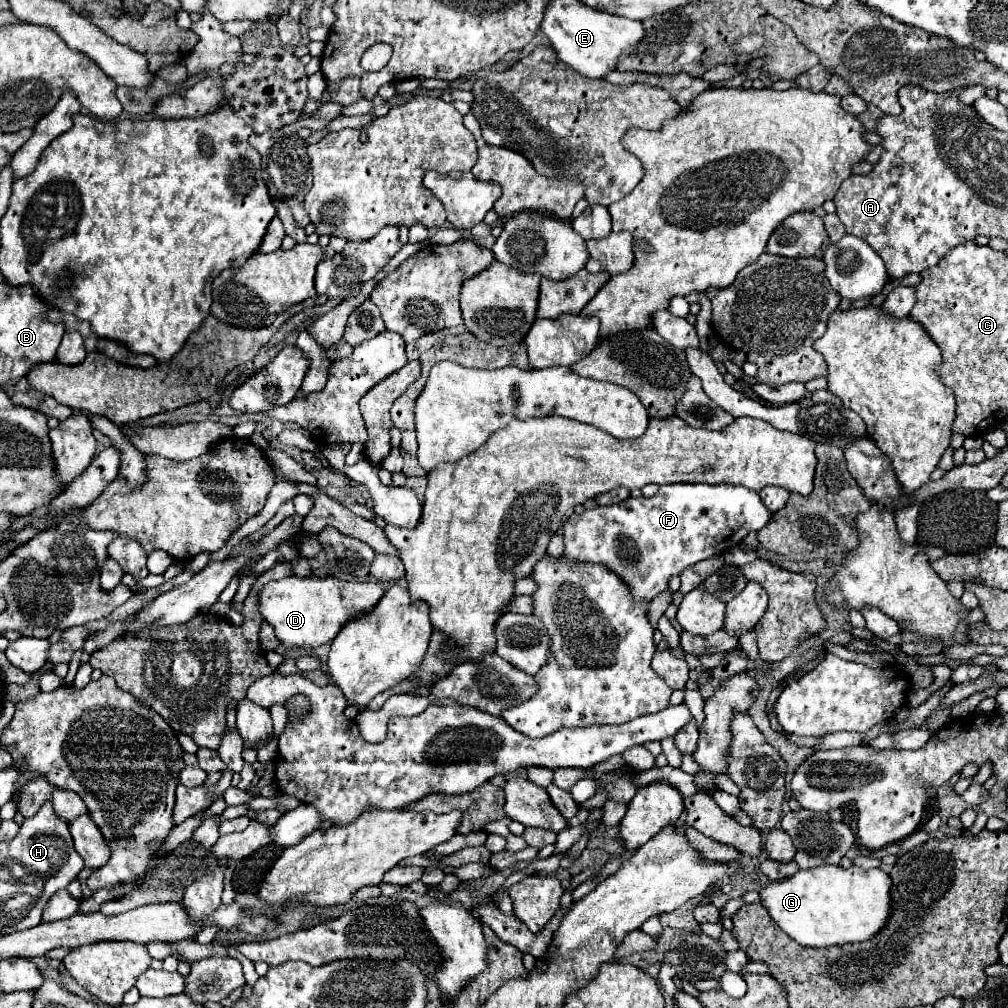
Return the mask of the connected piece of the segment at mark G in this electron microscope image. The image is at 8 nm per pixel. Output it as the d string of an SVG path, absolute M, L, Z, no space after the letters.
M821 865L813 869L799 869L795 875L783 881L769 881L761 887L761 905L769 911L771 919L799 945L803 947L831 947L855 941L871 939L889 917L889 889L891 877L881 869L861 869L851 865L843 869L841 865Z

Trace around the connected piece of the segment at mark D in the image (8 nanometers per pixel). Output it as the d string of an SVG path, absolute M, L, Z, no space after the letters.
M291 575L279 581L269 581L257 595L257 607L285 647L313 649L333 641L333 637L349 619L369 611L383 593L383 583L347 583L335 577Z

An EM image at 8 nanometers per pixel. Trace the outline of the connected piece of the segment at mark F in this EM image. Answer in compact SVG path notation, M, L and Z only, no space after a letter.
M677 483L665 485L653 497L629 497L617 505L609 507L595 507L587 509L581 515L571 515L563 525L563 539L565 539L565 557L573 561L589 561L601 563L627 581L631 593L639 601L651 601L661 591L667 589L667 581L673 575L679 575L683 569L709 559L713 555L721 555L727 549L739 545L747 533L759 531L771 513L761 503L759 495L747 487L735 487L727 483L719 485L705 485L705 483Z

